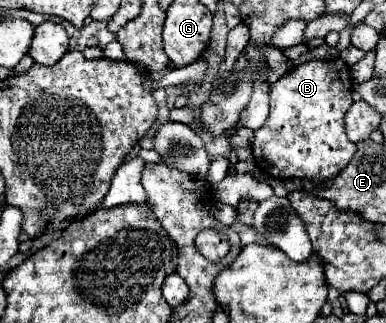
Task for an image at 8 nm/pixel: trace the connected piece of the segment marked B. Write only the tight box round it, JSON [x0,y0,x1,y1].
[252,57,356,183]

